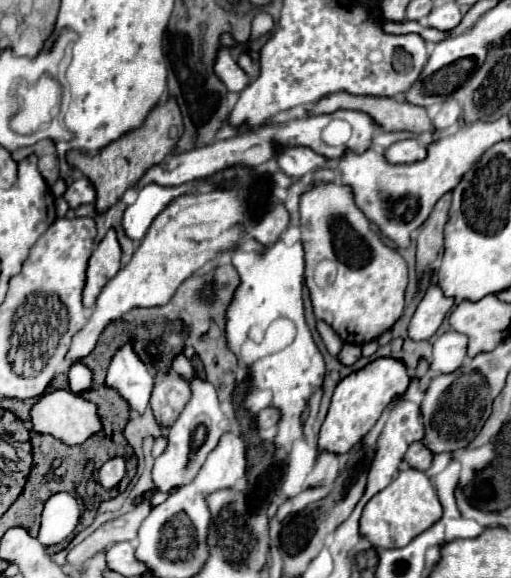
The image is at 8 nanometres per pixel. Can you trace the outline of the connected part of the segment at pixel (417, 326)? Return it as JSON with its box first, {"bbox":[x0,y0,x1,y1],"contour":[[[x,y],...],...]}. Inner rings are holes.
{"bbox":[408,271,456,341],"contour":[[[432,271],[430,281],[428,281],[428,289],[408,323],[408,337],[414,341],[430,339],[438,331],[438,327],[442,325],[446,313],[450,311],[450,307],[454,303],[456,303],[454,297],[446,297],[442,293],[442,289],[438,285],[438,277]]]}

